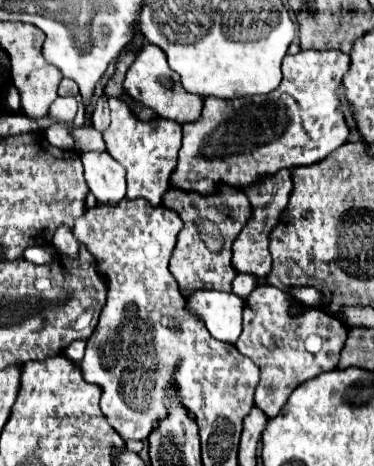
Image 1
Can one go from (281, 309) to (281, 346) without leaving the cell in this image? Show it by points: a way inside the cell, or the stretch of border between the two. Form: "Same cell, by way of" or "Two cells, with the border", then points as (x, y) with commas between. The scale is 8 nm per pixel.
Same cell, by way of (290, 336)

